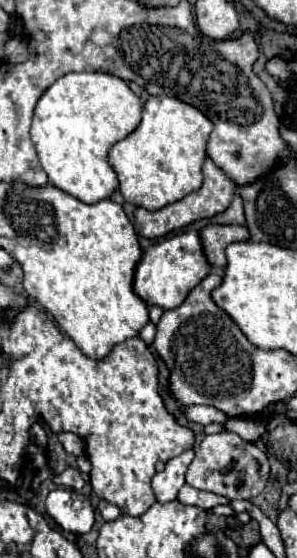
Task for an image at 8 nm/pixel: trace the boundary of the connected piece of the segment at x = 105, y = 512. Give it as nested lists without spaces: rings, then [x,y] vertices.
[[[100,500],[98,510],[100,510],[102,518],[108,520],[108,522],[112,522],[112,520],[116,520],[116,518],[120,518],[120,516],[124,514],[116,504],[110,504],[110,502],[106,502],[106,500]]]

